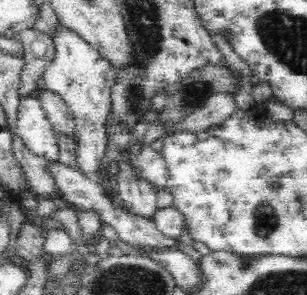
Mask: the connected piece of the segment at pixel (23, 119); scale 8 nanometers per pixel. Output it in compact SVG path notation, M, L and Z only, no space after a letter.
M34 95L20 102L18 134L29 152L42 157L45 161L58 161L59 147L56 135L46 119L42 105Z

